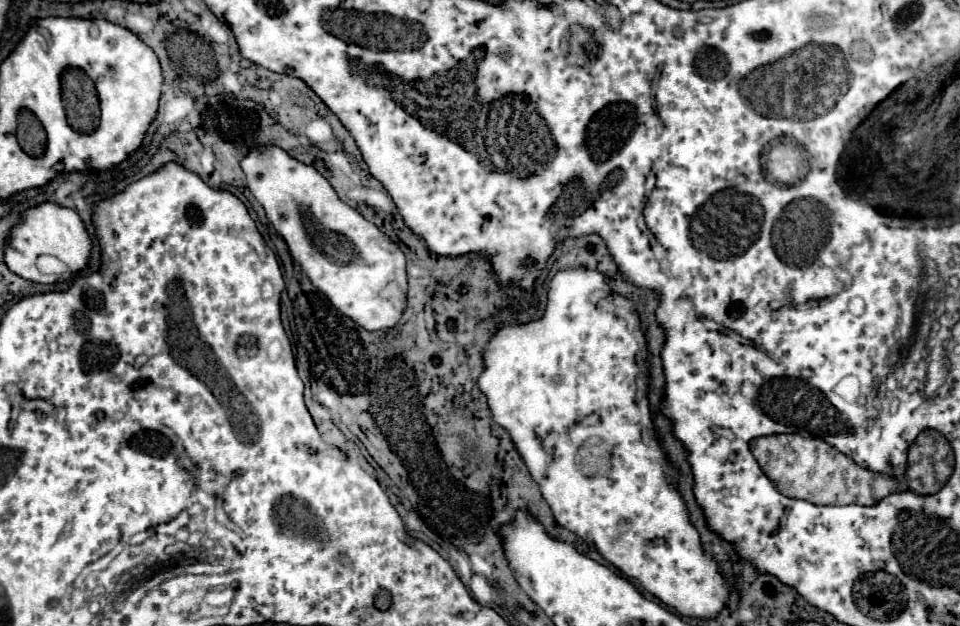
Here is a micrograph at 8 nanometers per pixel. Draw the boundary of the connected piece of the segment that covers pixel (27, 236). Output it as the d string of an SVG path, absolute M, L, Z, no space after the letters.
M42 203L38 207L28 209L24 213L24 221L12 229L12 237L10 237L6 251L4 251L4 261L6 261L8 269L14 271L20 277L34 281L34 283L52 285L52 283L58 283L58 281L66 281L68 275L64 275L64 277L42 275L36 269L36 257L38 255L54 255L62 263L66 263L70 273L78 273L78 271L88 269L90 251L92 251L92 239L86 231L82 219L78 217L78 213L72 211L72 209L60 207L60 205L54 205L54 203Z

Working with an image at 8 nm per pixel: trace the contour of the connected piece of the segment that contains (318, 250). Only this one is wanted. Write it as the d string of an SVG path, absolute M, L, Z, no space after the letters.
M272 147L254 149L242 159L242 171L256 201L264 207L266 217L274 229L288 243L290 255L302 265L312 285L322 291L330 303L346 317L356 321L366 331L394 329L406 309L408 281L406 281L406 257L396 243L392 243L374 223L366 221L358 211L338 199L330 183L310 165L292 159L286 151Z

